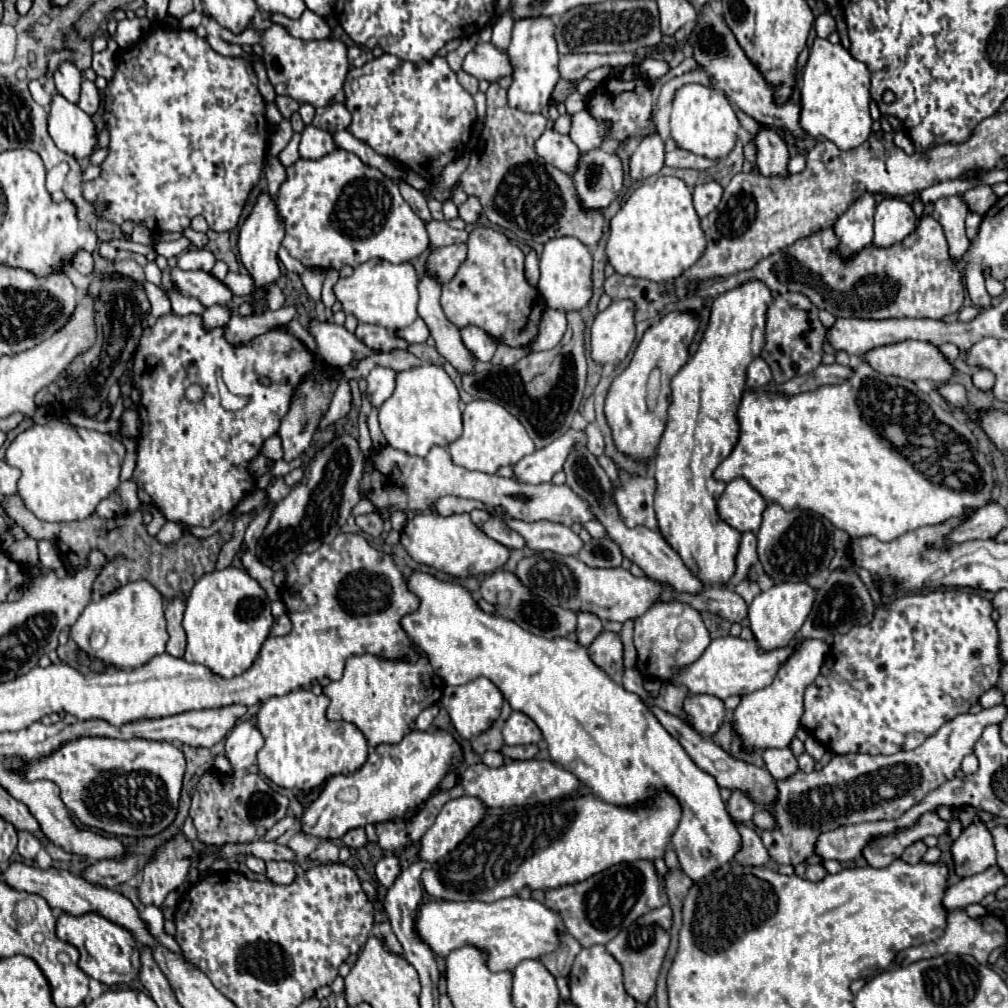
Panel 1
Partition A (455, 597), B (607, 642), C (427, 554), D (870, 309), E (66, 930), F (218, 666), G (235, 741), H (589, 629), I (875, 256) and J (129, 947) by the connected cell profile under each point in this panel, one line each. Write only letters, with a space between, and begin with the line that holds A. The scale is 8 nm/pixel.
A
B
C
D I
E J
F
G
H

